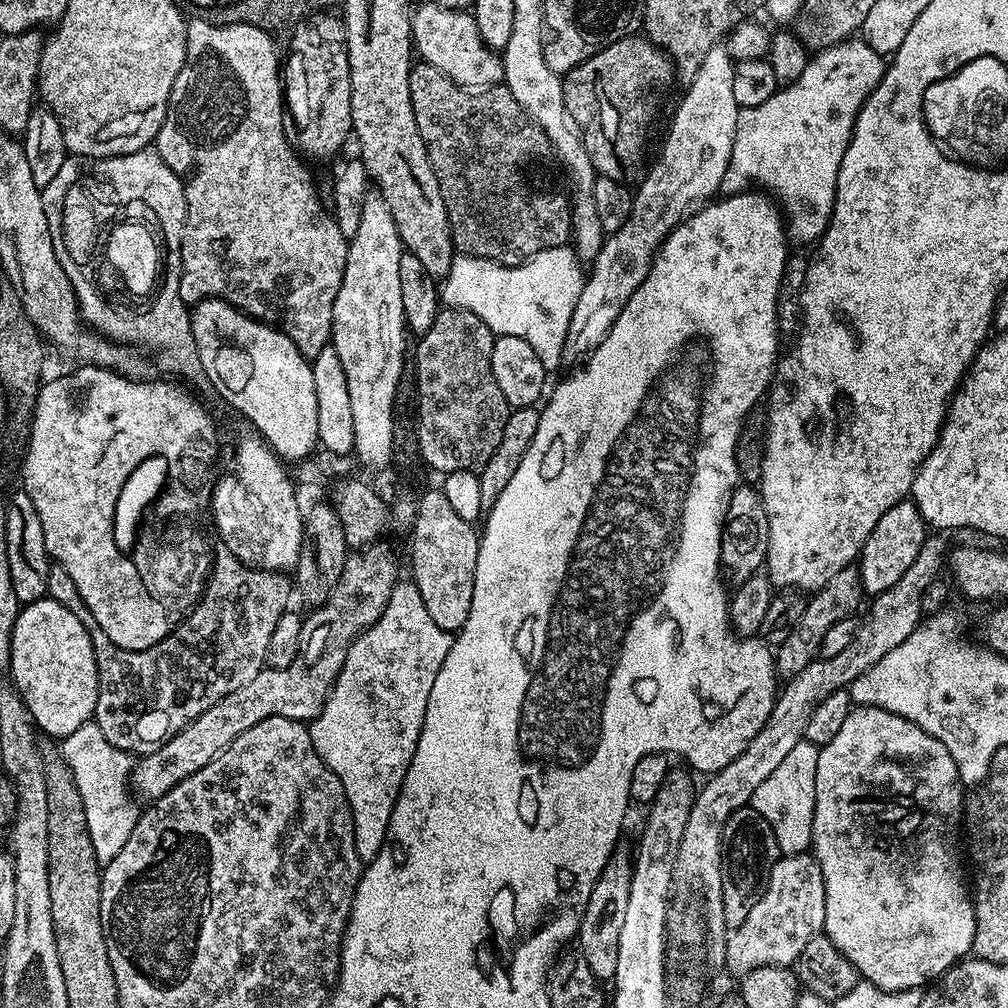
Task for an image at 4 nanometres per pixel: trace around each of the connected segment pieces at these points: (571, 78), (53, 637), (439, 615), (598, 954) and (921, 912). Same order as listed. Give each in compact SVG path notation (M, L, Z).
M643 35L623 36L621 40L606 46L598 54L579 64L575 71L563 77L564 105L568 111L569 121L580 133L586 146L586 154L590 154L590 162L599 175L606 178L619 176L620 179L632 176L632 168L636 168L636 160L640 160L644 128L648 128L648 120L652 120L652 112L656 112L656 100L660 100L660 92L668 88L667 57L664 49L657 48Z
M45 598L21 607L14 622L11 672L11 683L43 735L69 736L95 717L100 683L94 646L86 626L57 600Z
M443 490L424 492L418 496L416 519L410 525L412 531L412 576L430 618L442 630L457 633L470 618L470 602L474 598L474 574L478 566L480 538L473 521L461 518L450 507Z
M617 850L606 862L604 874L598 878L590 894L588 911L582 918L578 933L579 955L586 958L586 966L596 973L601 982L611 981L618 970L618 938L621 937L620 924L626 919L626 901L630 899L630 856Z
M863 706L853 707L852 712L846 718L846 722L842 722L842 726L838 729L838 734L834 734L834 738L830 738L830 742L820 748L820 753L818 754L818 774L816 775L816 801L814 802L811 851L814 853L816 861L820 863L822 878L824 879L824 889L826 890L826 918L824 919L823 935L828 936L830 942L834 942L834 946L838 946L838 950L842 950L842 954L846 954L846 958L850 958L850 962L854 965L856 971L860 973L867 983L878 986L887 992L905 992L911 988L924 988L939 980L952 965L960 963L961 960L971 953L972 943L974 942L974 926L976 925L976 905L969 885L968 888L964 885L964 872L960 869L959 858L956 857L956 828L958 832L958 825L961 823L964 811L965 799L966 788L965 785L960 783L958 766L954 762L954 758L950 758L950 750L946 750L946 746L942 746L942 742L938 742L938 738L926 734L926 730L922 730L914 722L910 722L890 710L865 708Z

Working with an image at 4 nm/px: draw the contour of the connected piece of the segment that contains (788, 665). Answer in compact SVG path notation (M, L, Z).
M849 566L838 570L826 586L822 586L817 592L811 593L806 610L800 621L796 623L796 630L786 638L786 642L778 645L774 652L774 663L777 673L781 677L791 678L797 676L806 665L820 656L822 638L834 622L842 622L855 617L856 611L860 608L860 599L865 599L866 593L860 581L859 567Z

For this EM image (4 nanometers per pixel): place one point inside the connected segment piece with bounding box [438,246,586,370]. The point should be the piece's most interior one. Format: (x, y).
(535, 300)

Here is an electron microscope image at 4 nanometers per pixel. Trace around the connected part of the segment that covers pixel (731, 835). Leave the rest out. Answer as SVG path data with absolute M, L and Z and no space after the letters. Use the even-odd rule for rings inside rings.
M751 806L739 808L724 823L722 834L722 914L724 928L734 930L746 922L750 910L762 898L772 867L781 857L770 822L762 818Z

